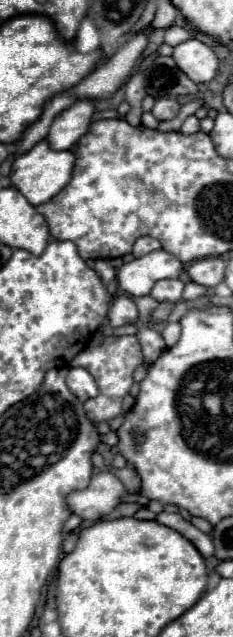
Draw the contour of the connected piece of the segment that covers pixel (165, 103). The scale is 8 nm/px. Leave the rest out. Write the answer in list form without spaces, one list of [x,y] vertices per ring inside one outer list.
[[[162,97],[154,103],[152,107],[152,115],[158,119],[158,121],[166,121],[166,119],[174,119],[180,111],[180,103],[176,99],[170,99],[170,97]]]

